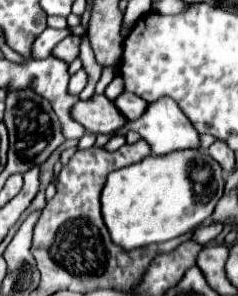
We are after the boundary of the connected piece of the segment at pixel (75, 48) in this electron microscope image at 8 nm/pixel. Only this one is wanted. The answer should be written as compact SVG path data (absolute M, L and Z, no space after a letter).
M68 35L68 37L64 37L64 41L60 41L54 47L52 55L56 59L62 59L62 61L70 63L70 61L74 61L78 57L78 51L80 51L80 37L78 35Z

